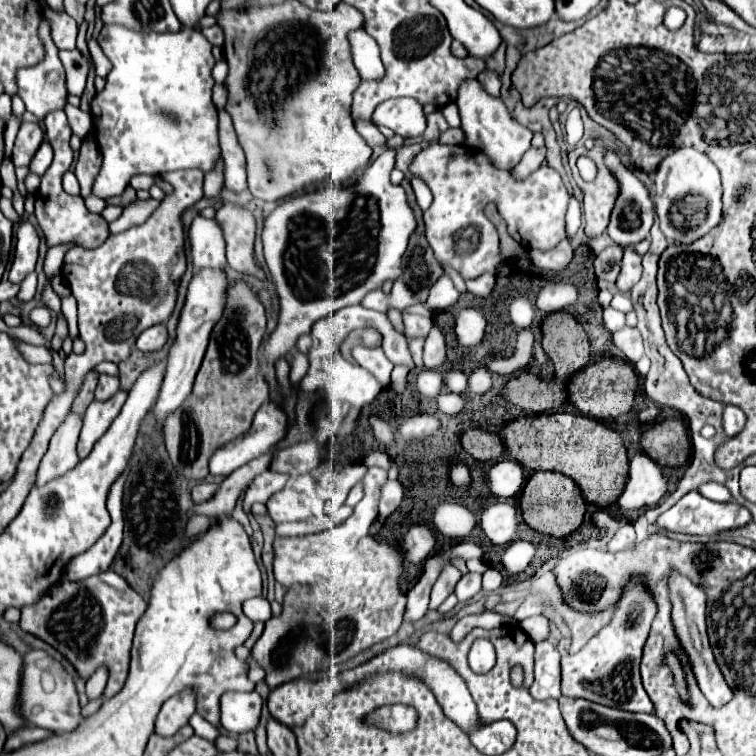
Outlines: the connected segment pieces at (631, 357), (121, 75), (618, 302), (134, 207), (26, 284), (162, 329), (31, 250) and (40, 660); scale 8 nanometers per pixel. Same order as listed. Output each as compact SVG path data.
M624 327L620 331L614 331L612 333L612 339L614 339L614 345L628 357L628 361L638 361L642 355L644 355L644 349L642 349L642 339L640 339L640 333L638 329L634 327Z
M104 25L102 31L100 31L100 37L98 37L98 43L100 43L104 55L110 59L112 71L106 77L106 87L100 93L96 93L92 103L90 103L90 111L94 115L92 117L92 121L94 121L94 137L96 137L98 145L100 145L100 153L102 153L102 167L100 167L100 173L94 179L92 193L96 197L100 197L100 199L122 195L122 191L126 189L130 177L138 175L138 173L152 175L152 173L178 171L178 169L200 169L202 173L212 171L216 167L218 159L220 159L220 145L218 145L218 113L216 113L216 107L212 103L214 79L210 75L210 71L214 67L214 57L212 57L212 45L206 41L206 37L200 31L192 31L188 27L184 27L180 33L156 33L156 31L142 33L142 31L128 29L124 25Z
M618 293L618 295L614 295L614 299L612 299L612 303L610 303L614 309L618 309L618 311L622 311L622 313L628 313L630 309L632 309L632 301L630 301L630 297L628 295L624 295L624 293Z
M155 199L139 200L123 208L122 215L115 221L109 223L110 234L120 233L140 225L156 210L161 201Z
M36 273L28 275L24 281L22 281L22 291L18 293L18 299L20 301L30 301L34 297L34 287L36 287Z
M154 325L154 327L148 327L140 333L140 337L136 339L136 349L140 351L158 351L168 339L168 333L166 333L166 325Z
M22 221L16 231L16 253L14 253L14 263L10 267L12 283L20 283L30 271L34 271L34 265L38 261L38 247L40 247L40 237L36 227L30 221Z
M28 651L24 655L24 703L22 707L24 707L24 719L28 719L30 725L42 727L54 733L74 731L84 719L82 709L78 705L78 695L76 695L72 677L46 651Z

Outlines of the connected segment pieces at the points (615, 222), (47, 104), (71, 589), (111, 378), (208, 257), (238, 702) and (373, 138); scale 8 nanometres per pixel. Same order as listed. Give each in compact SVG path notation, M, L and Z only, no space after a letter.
M608 151L604 155L608 167L614 169L614 175L620 183L620 199L616 201L616 207L612 211L612 219L610 219L610 225L608 225L608 235L614 243L622 245L622 247L628 247L628 245L636 245L640 241L644 241L648 235L650 235L650 227L654 223L654 203L652 203L652 197L650 197L650 191L648 187L630 171L622 165L620 157L612 151Z
M54 43L46 45L46 59L42 63L16 71L16 85L26 111L34 113L38 119L44 119L48 111L64 109L66 75Z
M104 571L82 581L64 577L40 601L22 607L20 627L56 647L76 667L82 679L88 679L98 665L106 665L110 677L104 695L114 697L126 683L134 627L146 607L146 601L116 571Z
M102 373L100 379L98 379L98 387L96 387L96 399L98 401L104 401L104 399L112 397L118 391L118 387L120 387L120 383L118 383L118 377L116 375Z
M196 215L188 231L188 241L190 241L190 251L192 251L194 273L198 273L200 269L218 271L226 265L224 239L214 219L204 219Z
M226 691L220 697L220 725L230 735L252 731L258 725L260 709L262 709L262 699L256 691L252 693Z
M354 119L354 127L370 147L382 147L386 143L386 137L378 131L378 127L374 123L362 121L362 119Z

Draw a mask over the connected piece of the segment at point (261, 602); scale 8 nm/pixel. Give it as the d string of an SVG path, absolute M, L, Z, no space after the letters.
M252 597L248 601L244 601L244 607L242 607L244 615L250 619L250 621L266 621L272 613L270 613L270 603L268 599L264 597Z

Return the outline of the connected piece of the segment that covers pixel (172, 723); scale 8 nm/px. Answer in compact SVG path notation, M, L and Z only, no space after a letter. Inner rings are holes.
M192 687L180 691L178 695L170 697L156 719L156 733L160 735L174 735L182 725L188 723L190 715L196 711L196 691Z

